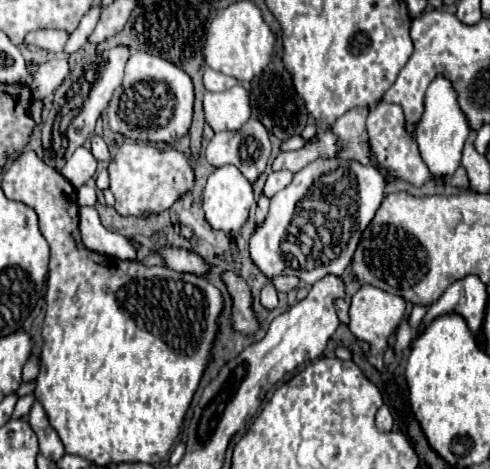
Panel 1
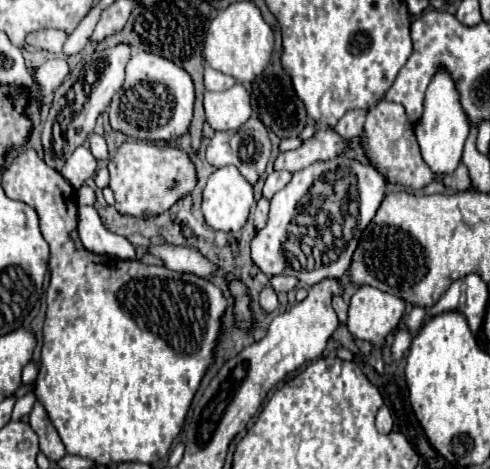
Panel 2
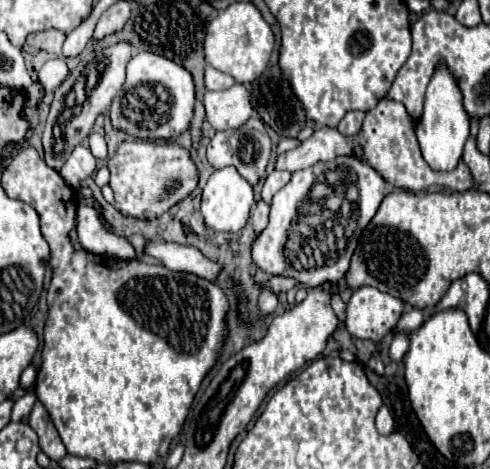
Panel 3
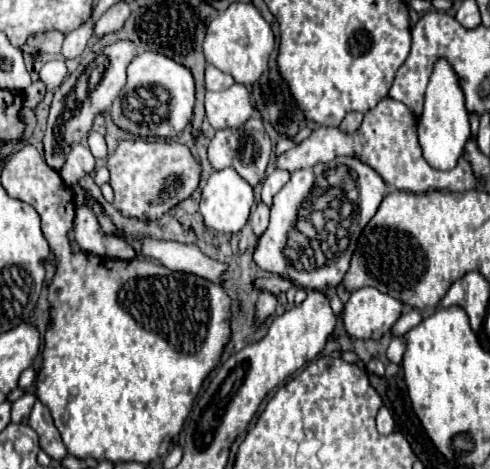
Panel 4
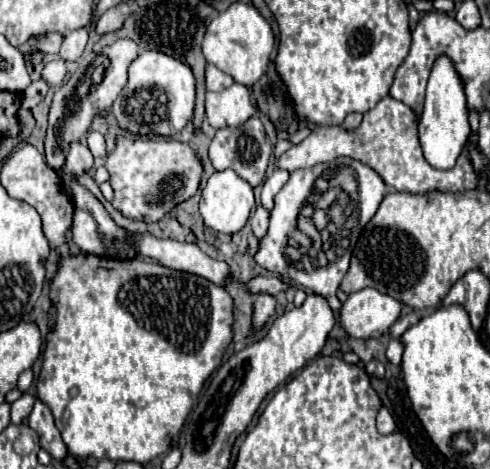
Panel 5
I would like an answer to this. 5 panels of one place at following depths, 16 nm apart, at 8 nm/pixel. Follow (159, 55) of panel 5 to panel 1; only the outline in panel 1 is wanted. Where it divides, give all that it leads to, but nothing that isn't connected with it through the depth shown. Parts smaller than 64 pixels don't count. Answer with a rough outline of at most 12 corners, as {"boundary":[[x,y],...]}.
{"boundary":[[132,52],[108,124],[132,140],[188,134],[194,86],[182,68]]}

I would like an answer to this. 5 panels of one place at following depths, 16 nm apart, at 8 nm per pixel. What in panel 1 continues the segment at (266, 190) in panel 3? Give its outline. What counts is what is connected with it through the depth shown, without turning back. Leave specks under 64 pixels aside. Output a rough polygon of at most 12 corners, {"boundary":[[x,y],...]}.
{"boundary":[[272,172],[264,184],[264,196],[272,198],[286,188],[292,172]]}

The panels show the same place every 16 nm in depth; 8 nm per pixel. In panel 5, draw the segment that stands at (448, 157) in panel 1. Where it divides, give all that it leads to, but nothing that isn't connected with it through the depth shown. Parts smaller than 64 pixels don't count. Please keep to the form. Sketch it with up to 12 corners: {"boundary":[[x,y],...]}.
{"boundary":[[448,56],[428,78],[424,158],[452,168],[468,140],[462,78]]}

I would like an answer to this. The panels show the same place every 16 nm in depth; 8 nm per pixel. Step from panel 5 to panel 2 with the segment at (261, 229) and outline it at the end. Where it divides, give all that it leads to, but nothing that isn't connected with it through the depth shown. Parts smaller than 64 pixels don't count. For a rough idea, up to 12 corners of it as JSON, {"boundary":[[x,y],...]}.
{"boundary":[[262,198],[254,214],[254,228],[268,220],[268,202]]}

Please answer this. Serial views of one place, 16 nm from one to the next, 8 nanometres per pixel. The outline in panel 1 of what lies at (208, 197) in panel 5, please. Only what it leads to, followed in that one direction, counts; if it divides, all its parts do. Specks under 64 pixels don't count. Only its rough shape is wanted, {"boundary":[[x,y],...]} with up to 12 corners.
{"boundary":[[238,168],[208,176],[202,194],[214,230],[240,230],[256,200]]}

